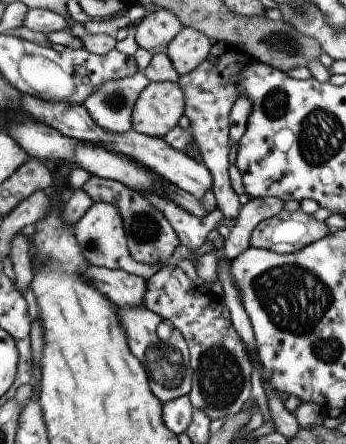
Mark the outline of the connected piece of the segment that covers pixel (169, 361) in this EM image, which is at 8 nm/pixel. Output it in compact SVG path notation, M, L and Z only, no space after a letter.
M133 305L133 307L121 307L121 309L119 309L119 317L121 317L121 323L127 331L131 353L137 357L147 371L153 395L162 404L169 403L177 397L188 395L192 388L193 371L190 364L189 348L181 332L172 327L170 338L163 341L157 335L157 326L164 321L162 317L159 317L145 305L139 305L139 307Z

